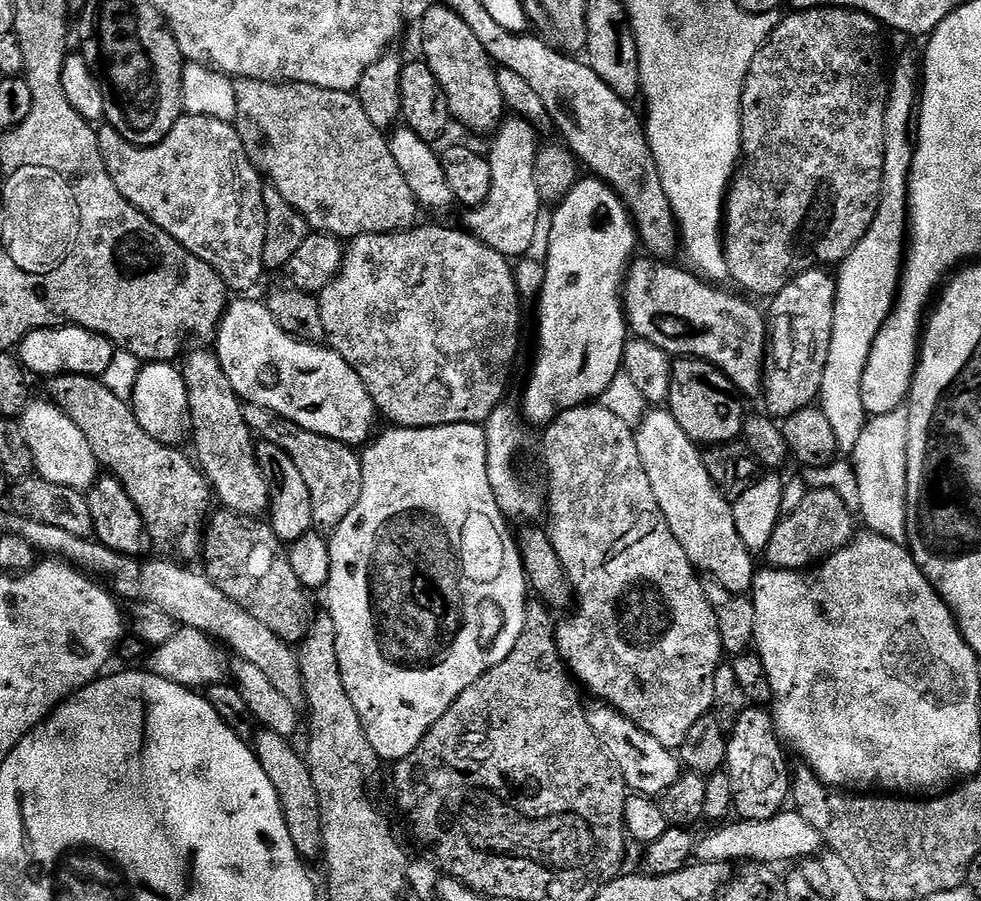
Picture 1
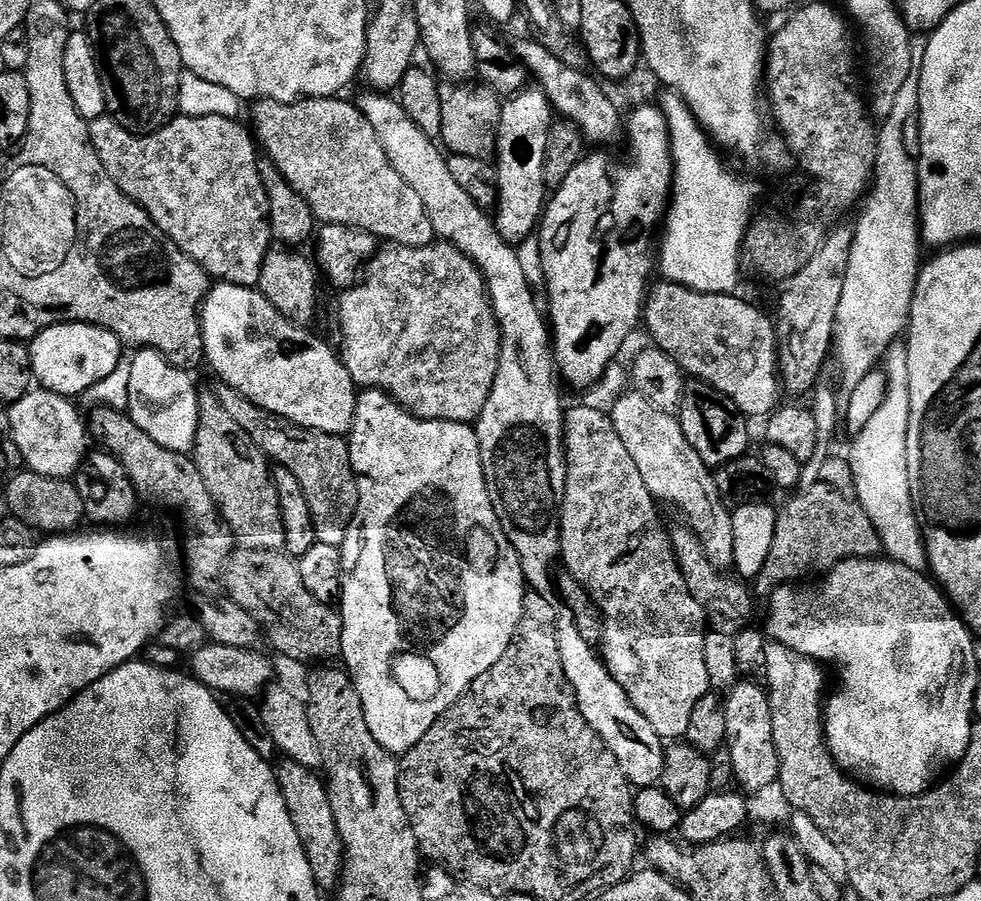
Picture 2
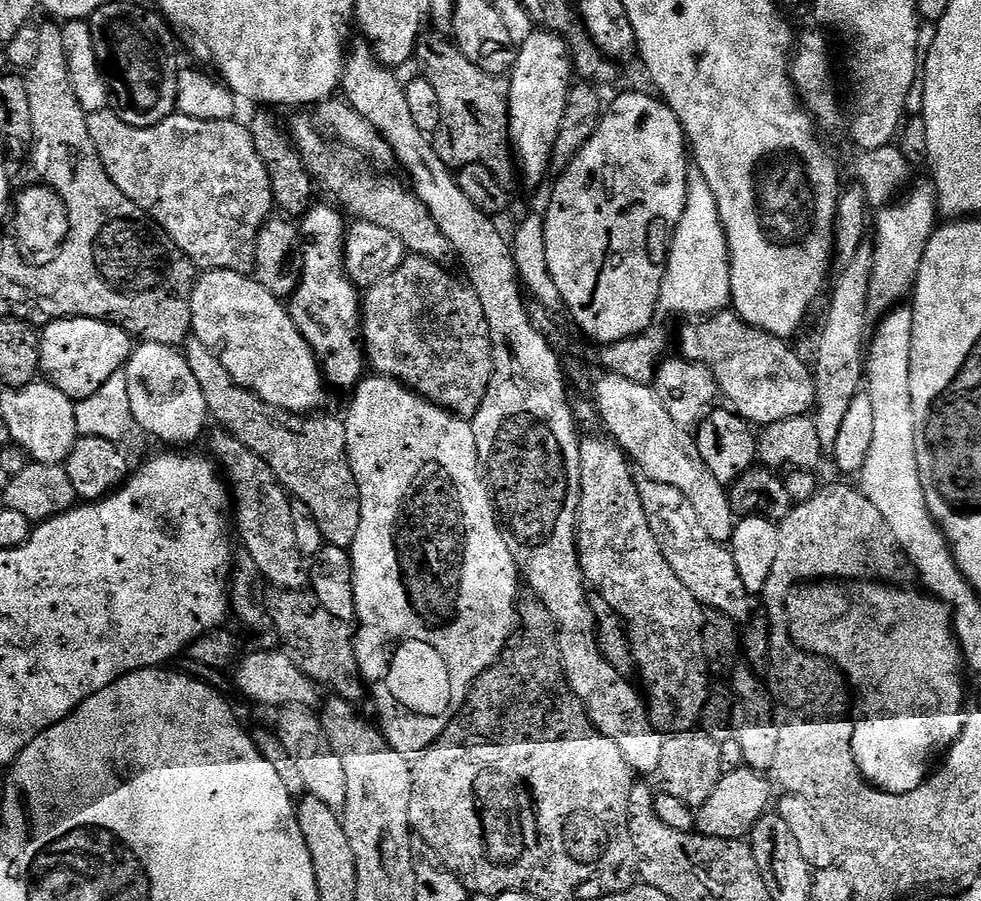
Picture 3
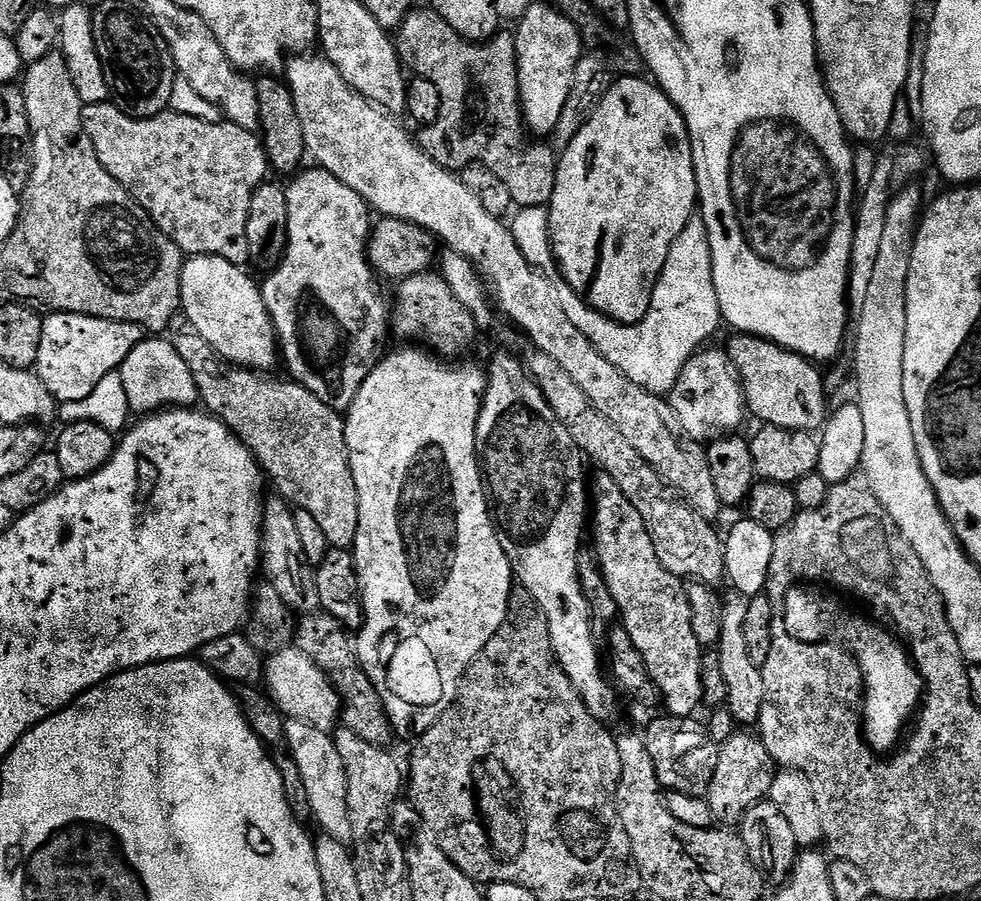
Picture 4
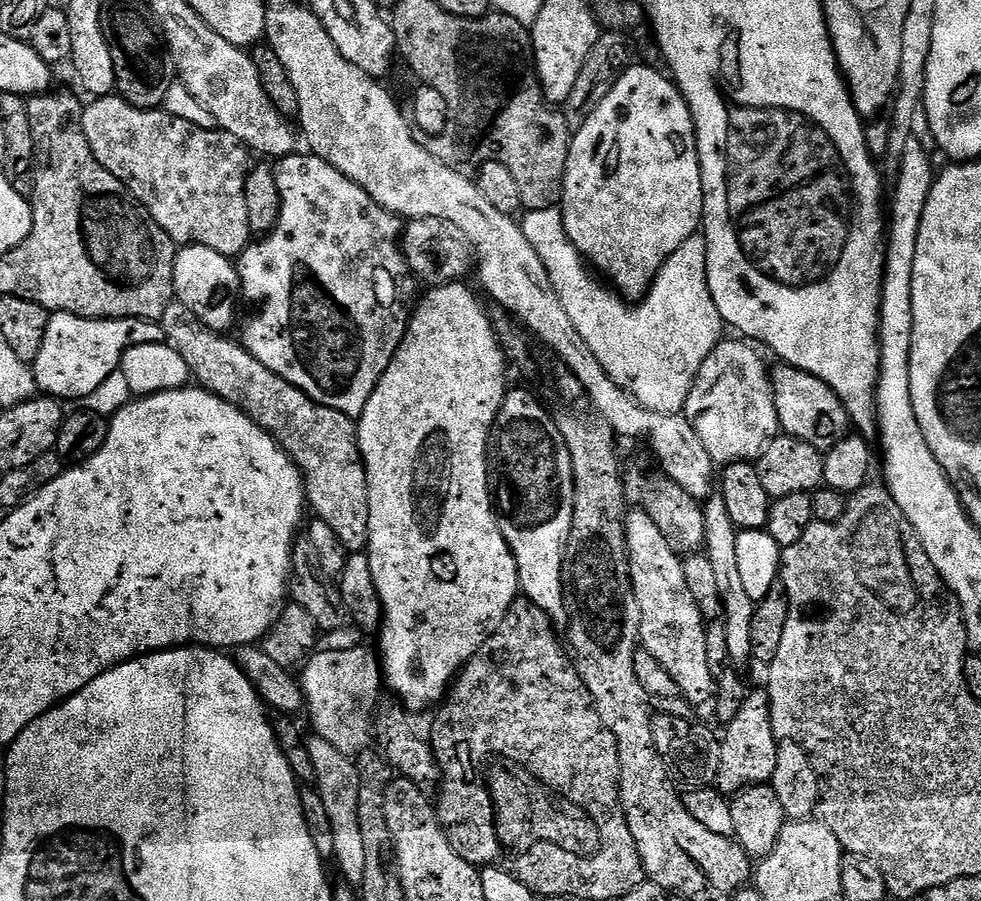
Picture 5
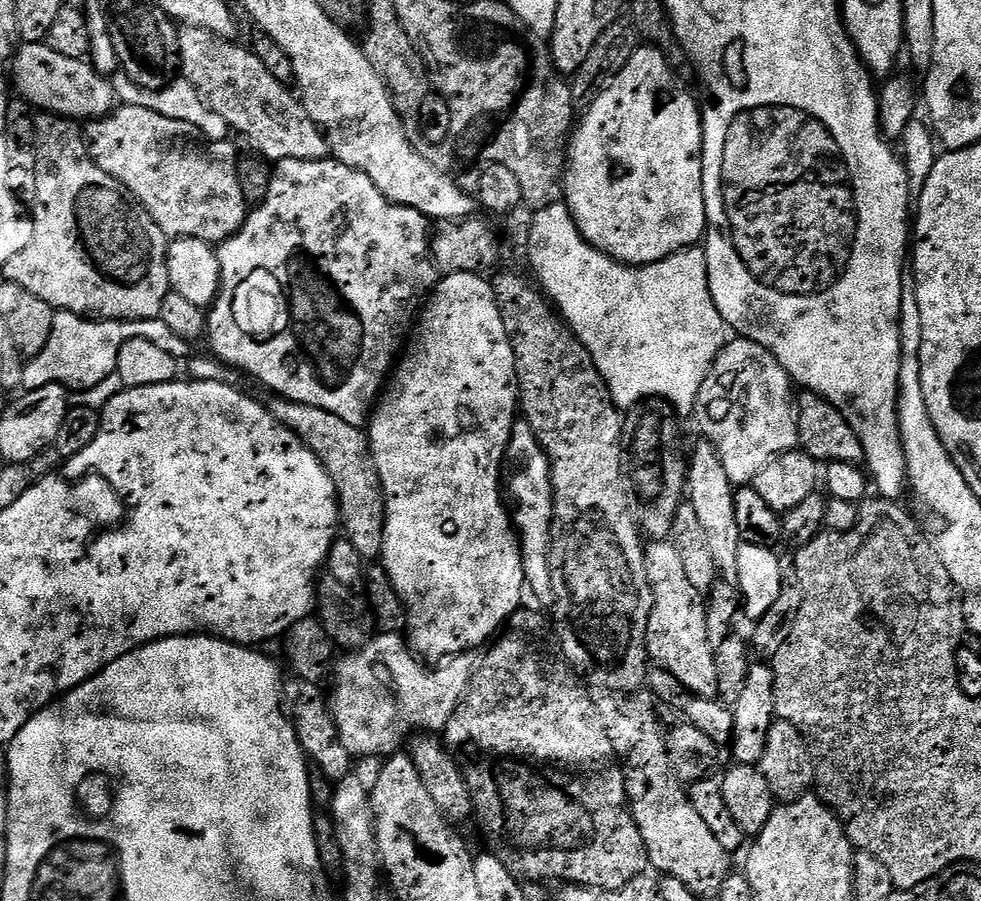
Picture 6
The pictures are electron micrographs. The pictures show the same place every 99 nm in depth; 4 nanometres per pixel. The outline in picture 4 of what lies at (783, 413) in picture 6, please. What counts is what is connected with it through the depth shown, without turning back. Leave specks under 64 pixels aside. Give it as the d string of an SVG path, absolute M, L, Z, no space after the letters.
M701 350L695 352L682 366L682 374L678 374L678 382L674 382L672 391L666 399L678 422L682 422L682 430L692 440L711 442L721 439L722 434L732 434L746 417L744 403L744 385L736 367L728 359L727 351L708 352Z

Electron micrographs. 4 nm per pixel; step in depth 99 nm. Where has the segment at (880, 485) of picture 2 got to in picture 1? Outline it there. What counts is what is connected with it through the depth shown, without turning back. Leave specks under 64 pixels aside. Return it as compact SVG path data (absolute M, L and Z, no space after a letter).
M901 406L896 408L890 414L882 414L881 416L874 416L869 419L868 423L864 425L862 430L862 438L858 438L858 446L854 446L854 450L850 454L850 460L852 464L856 467L856 496L860 499L860 512L858 508L858 516L862 521L864 519L864 524L869 533L874 536L881 536L886 538L890 542L895 544L904 544L908 539L906 534L906 510L908 509L908 499L906 498L906 474L908 473L908 463L906 462L906 450L908 449L908 409L907 407Z

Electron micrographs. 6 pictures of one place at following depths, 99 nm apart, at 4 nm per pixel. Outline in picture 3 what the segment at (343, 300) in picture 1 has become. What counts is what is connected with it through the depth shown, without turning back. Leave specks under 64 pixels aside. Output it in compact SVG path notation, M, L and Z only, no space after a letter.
M409 255L396 270L367 289L362 296L362 343L367 367L375 375L391 376L416 395L445 408L447 412L471 418L475 416L478 406L482 406L484 391L490 386L492 339L478 294L471 284L459 275L451 276L448 271L445 265Z

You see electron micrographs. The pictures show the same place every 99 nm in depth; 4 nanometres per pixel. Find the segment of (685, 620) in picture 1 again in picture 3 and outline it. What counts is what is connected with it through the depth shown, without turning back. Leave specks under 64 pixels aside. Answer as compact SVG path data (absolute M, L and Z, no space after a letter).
M585 435L580 442L580 505L576 511L576 553L580 556L580 569L584 571L585 581L591 587L593 584L599 596L614 606L627 627L632 662L644 683L642 692L653 729L664 734L686 732L697 727L702 706L710 695L698 655L702 606L678 582L678 574L670 570L666 558L662 558L662 550L658 550L658 542L646 522L646 510L642 510L642 500L638 498L637 477L632 476L634 470L624 449L615 440L601 436Z

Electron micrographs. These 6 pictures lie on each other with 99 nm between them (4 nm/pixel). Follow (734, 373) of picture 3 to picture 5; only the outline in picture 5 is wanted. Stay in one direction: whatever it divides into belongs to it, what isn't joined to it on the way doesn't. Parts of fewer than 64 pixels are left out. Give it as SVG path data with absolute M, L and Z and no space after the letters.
M781 363L779 367L771 369L770 379L772 390L776 393L781 429L789 436L810 442L810 446L815 448L833 448L839 440L844 439L850 428L843 402L836 397L834 390L830 390L830 386L826 386L826 382L814 378L814 374L803 372L790 364Z

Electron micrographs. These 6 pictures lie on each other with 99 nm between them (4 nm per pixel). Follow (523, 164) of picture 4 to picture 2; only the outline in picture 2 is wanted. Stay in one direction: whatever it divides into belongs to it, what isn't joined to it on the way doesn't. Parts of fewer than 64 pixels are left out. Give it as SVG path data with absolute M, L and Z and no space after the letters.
M472 82L441 83L442 130L439 139L451 155L491 161L498 152L502 100L492 88L479 87L475 88Z

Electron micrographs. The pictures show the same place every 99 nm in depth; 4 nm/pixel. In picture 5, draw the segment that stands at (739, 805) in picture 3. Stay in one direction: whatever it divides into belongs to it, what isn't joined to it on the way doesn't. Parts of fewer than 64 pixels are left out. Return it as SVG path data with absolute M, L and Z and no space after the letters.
M749 691L742 702L742 710L734 714L734 722L730 722L719 737L721 761L718 762L715 787L731 798L738 792L744 792L755 784L767 784L774 774L774 766L778 762L780 744L777 741L770 722L770 706L767 691Z

